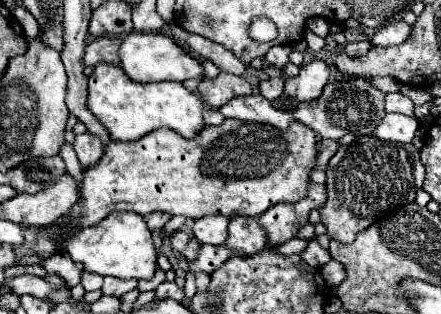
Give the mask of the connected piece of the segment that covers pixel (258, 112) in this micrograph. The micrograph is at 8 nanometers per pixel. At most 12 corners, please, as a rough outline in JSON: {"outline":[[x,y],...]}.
{"outline":[[260,93],[220,107],[230,119],[268,123],[286,131],[296,121]]}

